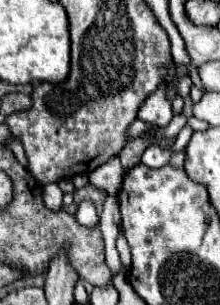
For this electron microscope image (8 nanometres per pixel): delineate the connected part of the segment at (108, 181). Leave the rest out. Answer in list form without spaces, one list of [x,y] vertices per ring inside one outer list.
[[[110,158],[106,164],[98,166],[98,170],[90,174],[90,184],[114,196],[122,186],[122,178],[124,178],[124,168],[120,166],[120,158]]]

